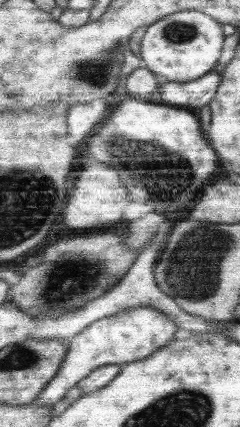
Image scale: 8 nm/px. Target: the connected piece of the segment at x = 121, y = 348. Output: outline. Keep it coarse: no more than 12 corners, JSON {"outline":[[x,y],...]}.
{"outline":[[149,305],[89,323],[31,403],[54,405],[105,364],[146,359],[180,331]]}

